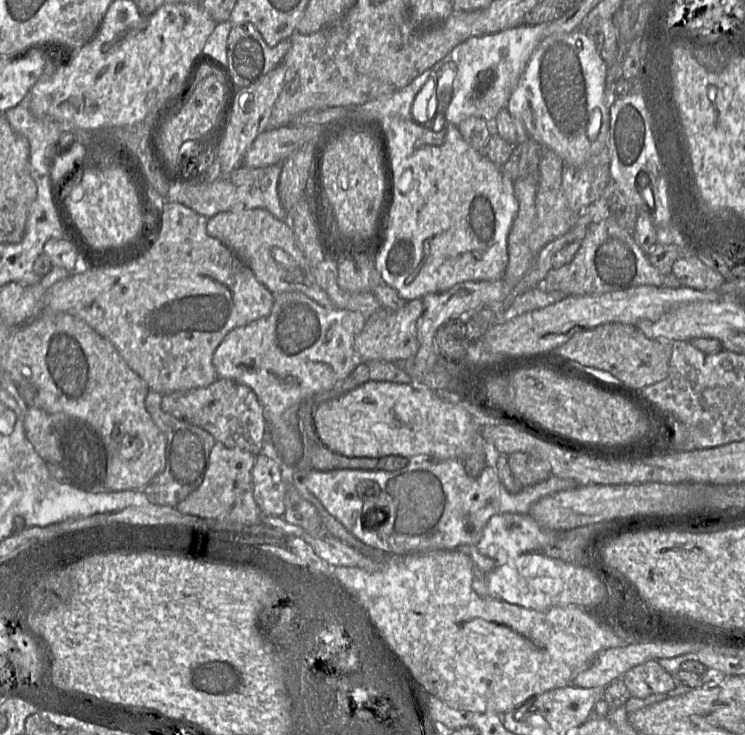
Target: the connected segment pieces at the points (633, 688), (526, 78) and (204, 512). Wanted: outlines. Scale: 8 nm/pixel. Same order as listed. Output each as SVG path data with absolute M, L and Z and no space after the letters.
M649 660L629 669L622 676L630 696L645 698L653 694L666 694L677 687L675 677L657 660Z
M581 29L549 35L535 48L507 109L521 121L531 138L556 153L563 164L609 164L607 70L608 64L595 42Z
M223 443L214 445L210 452L209 465L201 485L176 505L187 515L212 520L229 520L242 525L254 525L261 521L263 511L253 495L252 469L256 455Z

